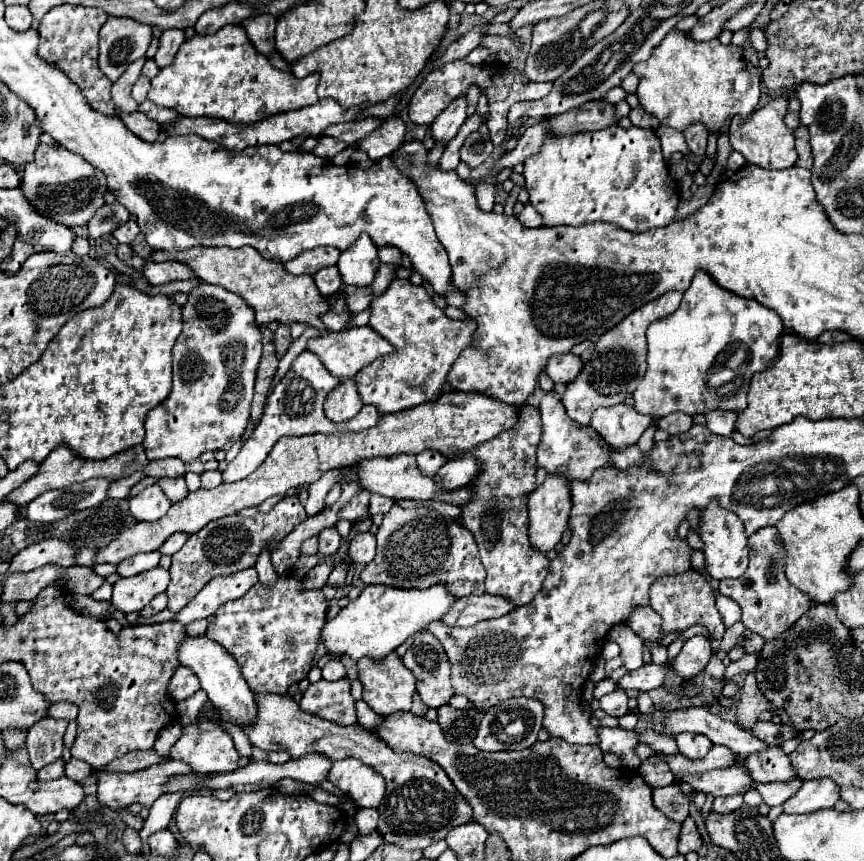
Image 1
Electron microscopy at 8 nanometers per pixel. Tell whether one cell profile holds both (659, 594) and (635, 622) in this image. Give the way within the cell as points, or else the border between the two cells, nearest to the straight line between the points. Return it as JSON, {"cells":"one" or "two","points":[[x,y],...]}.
{"cells":"two","points":[[651,605],[651,607],[662,617],[662,630],[664,637]]}

